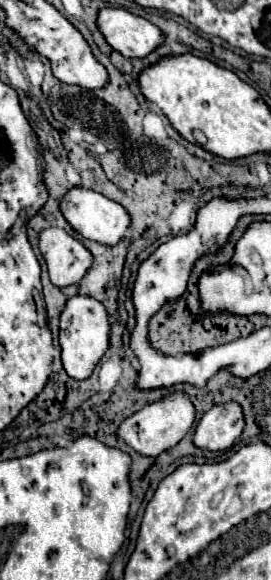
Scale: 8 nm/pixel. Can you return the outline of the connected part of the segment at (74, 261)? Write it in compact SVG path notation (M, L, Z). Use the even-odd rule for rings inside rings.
M49 227L39 235L39 249L45 257L49 279L63 289L77 285L93 265L91 251L63 229Z

